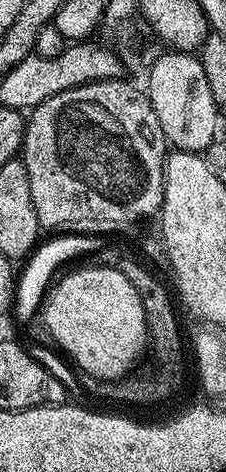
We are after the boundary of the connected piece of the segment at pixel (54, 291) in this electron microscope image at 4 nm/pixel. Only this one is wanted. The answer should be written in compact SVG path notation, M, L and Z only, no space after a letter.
M114 265L111 266L87 266L84 270L75 270L72 274L67 274L63 279L60 277L58 281L50 287L49 293L45 298L45 305L41 310L41 320L47 325L47 330L51 333L51 338L76 362L75 366L86 373L91 373L94 377L101 379L121 379L131 374L136 369L135 366L139 362L139 357L146 351L149 346L148 332L146 326L145 312L142 310L141 297L137 294L137 290L133 288L133 284L129 282L121 271Z

